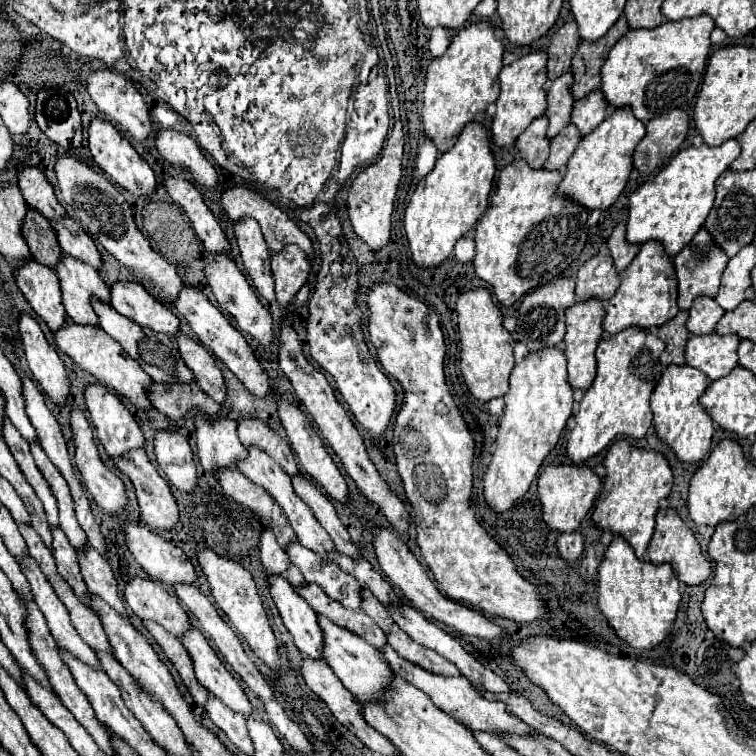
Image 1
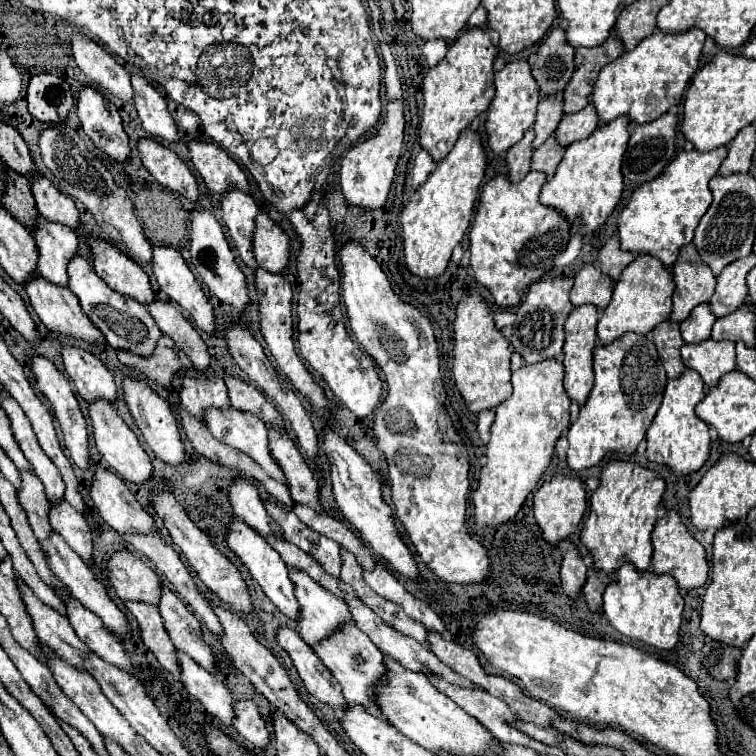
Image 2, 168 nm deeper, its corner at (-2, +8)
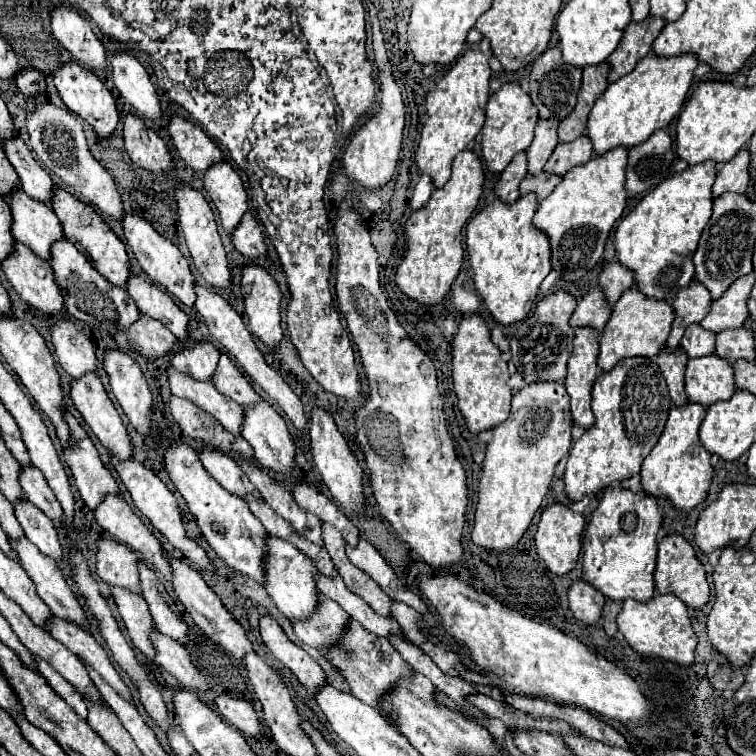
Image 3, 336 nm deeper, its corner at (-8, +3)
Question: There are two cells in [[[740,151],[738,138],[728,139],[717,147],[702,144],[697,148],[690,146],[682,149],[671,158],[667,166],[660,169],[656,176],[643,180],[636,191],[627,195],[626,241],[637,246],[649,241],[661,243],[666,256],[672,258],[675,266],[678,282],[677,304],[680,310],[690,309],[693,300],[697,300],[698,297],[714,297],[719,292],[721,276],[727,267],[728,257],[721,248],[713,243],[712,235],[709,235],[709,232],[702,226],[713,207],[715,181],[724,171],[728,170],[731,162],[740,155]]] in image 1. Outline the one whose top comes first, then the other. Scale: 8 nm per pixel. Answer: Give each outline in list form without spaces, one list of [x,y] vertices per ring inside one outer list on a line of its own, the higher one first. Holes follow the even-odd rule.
[[[738,138],[728,139],[717,147],[702,144],[678,151],[656,176],[643,180],[636,191],[627,195],[627,243],[641,246],[649,241],[659,242],[666,256],[677,256],[702,229],[713,207],[715,181],[728,170],[740,151]]]
[[[702,228],[686,247],[672,258],[678,282],[677,304],[680,310],[690,309],[693,300],[697,300],[698,297],[714,297],[719,292],[721,276],[727,267],[728,257],[713,241],[712,235]]]

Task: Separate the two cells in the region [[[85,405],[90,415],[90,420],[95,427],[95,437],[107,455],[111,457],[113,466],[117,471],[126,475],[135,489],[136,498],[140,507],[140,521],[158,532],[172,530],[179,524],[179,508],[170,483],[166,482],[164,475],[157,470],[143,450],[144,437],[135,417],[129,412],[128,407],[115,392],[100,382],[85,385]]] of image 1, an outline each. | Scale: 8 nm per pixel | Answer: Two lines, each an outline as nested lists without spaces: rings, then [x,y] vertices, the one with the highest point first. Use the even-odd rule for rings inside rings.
[[[96,382],[85,385],[83,393],[85,394],[86,409],[90,415],[92,425],[95,426],[95,437],[107,451],[109,457],[120,458],[120,455],[124,455],[127,451],[144,447],[141,428],[135,421],[135,417],[129,412],[128,407],[114,394],[113,390],[100,382]]]
[[[143,448],[127,451],[124,455],[120,455],[120,458],[112,458],[111,461],[115,469],[126,475],[133,483],[140,507],[140,521],[158,532],[176,528],[179,524],[179,508],[171,494],[170,483],[165,481],[157,466],[149,461]]]

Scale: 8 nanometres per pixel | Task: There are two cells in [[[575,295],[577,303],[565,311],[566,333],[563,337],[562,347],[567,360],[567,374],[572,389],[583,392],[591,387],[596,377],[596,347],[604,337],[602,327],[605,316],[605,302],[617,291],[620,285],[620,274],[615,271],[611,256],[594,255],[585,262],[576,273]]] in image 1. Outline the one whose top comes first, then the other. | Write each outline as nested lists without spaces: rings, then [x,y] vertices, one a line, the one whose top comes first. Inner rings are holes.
[[[594,255],[585,262],[584,265],[576,273],[575,295],[578,301],[587,301],[588,299],[599,299],[602,303],[611,299],[620,285],[620,274],[615,271],[613,258],[611,256]]]
[[[588,299],[587,301],[578,301],[565,311],[566,333],[563,337],[562,347],[567,360],[567,374],[569,385],[572,389],[579,389],[583,392],[591,387],[596,377],[596,347],[604,337],[602,327],[605,316],[605,303],[599,299]]]

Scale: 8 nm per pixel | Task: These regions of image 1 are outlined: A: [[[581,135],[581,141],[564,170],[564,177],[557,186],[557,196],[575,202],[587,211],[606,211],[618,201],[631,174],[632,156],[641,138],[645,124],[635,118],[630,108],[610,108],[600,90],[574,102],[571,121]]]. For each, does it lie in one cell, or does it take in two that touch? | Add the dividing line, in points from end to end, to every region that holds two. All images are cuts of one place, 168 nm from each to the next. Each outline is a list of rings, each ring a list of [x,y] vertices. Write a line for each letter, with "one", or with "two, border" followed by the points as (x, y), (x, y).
A: two, border (611, 109), (598, 125), (581, 138)

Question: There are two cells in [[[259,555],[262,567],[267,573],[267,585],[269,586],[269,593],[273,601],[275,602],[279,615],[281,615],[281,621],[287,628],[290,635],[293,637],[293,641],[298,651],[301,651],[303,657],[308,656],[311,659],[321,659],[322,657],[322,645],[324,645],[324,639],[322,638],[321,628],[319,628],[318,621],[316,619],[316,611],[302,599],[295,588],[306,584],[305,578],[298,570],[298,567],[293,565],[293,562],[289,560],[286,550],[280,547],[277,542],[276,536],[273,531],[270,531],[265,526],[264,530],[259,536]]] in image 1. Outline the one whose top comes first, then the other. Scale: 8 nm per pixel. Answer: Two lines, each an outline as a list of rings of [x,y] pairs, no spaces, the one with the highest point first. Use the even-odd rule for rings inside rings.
[[[266,526],[259,536],[258,545],[260,561],[267,574],[283,576],[294,588],[306,584],[301,570],[289,560],[286,550],[280,547],[273,531]]]
[[[267,574],[267,585],[281,621],[293,637],[297,650],[301,651],[303,657],[323,660],[324,639],[316,611],[295,592],[295,588],[283,576]]]

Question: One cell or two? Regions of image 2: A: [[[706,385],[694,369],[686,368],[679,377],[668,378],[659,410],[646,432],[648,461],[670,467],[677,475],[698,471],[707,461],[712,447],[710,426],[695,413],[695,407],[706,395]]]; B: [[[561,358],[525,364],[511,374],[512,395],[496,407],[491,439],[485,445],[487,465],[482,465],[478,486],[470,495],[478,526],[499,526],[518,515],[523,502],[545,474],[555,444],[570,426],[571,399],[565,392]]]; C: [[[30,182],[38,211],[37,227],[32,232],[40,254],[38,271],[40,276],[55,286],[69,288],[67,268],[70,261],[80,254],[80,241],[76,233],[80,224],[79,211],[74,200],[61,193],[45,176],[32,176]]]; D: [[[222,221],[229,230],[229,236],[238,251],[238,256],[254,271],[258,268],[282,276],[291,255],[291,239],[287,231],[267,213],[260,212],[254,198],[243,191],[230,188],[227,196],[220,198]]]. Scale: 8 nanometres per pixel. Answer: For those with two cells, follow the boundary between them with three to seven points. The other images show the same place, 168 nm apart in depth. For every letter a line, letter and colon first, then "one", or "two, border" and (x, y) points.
A: one
B: one
C: two, border (38, 216), (43, 216), (48, 221), (58, 222), (75, 230)
D: two, border (259, 211), (255, 217), (252, 238), (252, 250), (259, 267)

